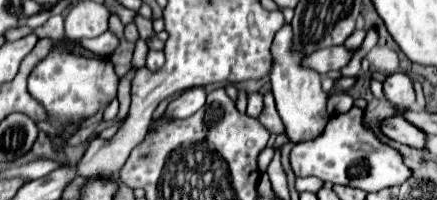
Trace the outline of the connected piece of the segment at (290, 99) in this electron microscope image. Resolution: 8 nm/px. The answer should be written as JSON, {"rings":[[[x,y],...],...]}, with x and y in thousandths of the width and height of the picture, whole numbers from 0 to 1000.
{"rings":[[[648,120],[648,140],[629,170],[625,230],[620,230],[620,280],[625,280],[625,340],[620,340],[620,440],[629,480],[629,520],[638,550],[638,580],[652,620],[657,680],[670,720],[689,700],[712,700],[716,680],[730,680],[739,660],[753,560],[748,560],[748,470],[735,450],[735,380],[693,330],[693,300],[703,270],[680,250],[670,230],[670,140],[666,120]]]}

